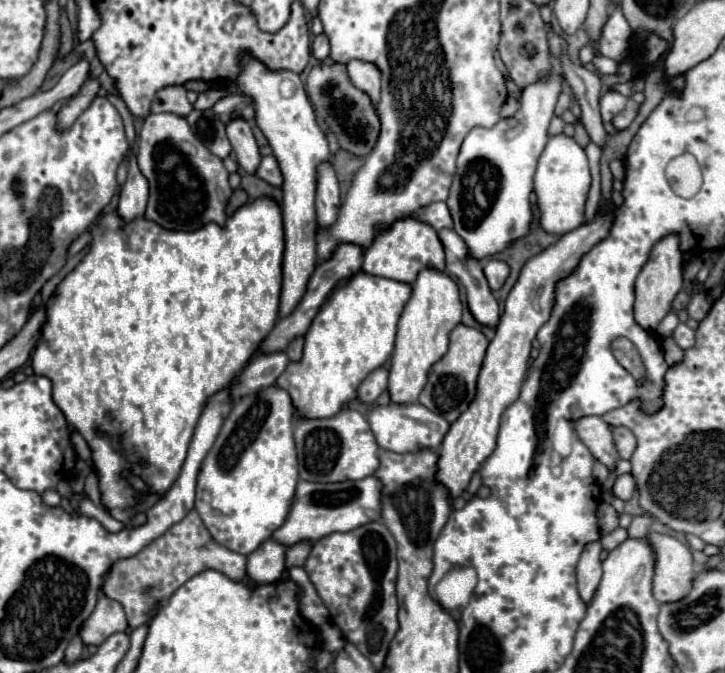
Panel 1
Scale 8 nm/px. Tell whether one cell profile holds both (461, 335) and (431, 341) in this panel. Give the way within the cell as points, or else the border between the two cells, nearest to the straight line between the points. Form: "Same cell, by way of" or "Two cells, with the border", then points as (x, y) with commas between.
Two cells, with the border (418, 402), (419, 395), (427, 384), (428, 372), (448, 351), (449, 333), (462, 322)

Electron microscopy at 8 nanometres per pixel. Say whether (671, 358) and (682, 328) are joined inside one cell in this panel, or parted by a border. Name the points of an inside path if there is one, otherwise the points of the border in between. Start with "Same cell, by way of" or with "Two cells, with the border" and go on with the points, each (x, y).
Two cells, with the border (672, 336), (672, 338), (677, 342), (677, 345), (679, 345), (679, 347), (681, 347), (681, 349), (684, 350)

